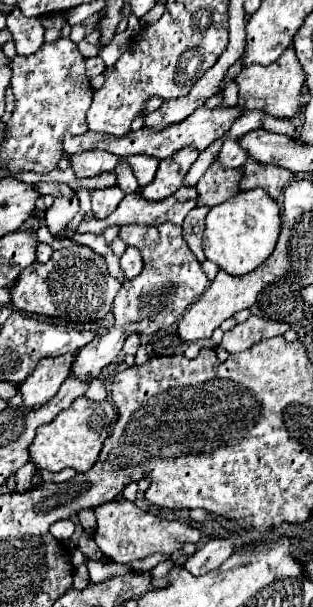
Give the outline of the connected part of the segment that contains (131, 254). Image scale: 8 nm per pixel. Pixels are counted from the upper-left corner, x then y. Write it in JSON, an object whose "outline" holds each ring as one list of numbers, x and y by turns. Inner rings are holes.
{"outline":[[127,246,125,254,121,256,121,272,125,278,135,278,143,268,143,262,141,262,141,254,133,248,133,246]]}

